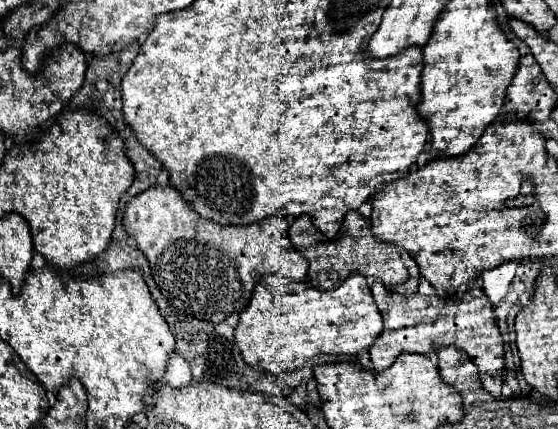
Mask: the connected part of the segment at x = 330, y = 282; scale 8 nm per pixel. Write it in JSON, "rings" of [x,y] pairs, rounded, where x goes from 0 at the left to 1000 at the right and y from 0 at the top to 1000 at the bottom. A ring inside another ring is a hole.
{"rings":[[[625,494],[608,531],[608,541],[600,545],[600,555],[582,555],[579,545],[575,550],[575,594],[565,590],[565,578],[547,594],[547,601],[572,604],[575,606],[597,606],[595,622],[590,622],[591,629],[586,634],[579,627],[573,636],[561,634],[559,627],[554,627],[554,639],[550,643],[550,657],[572,676],[572,681],[590,681],[590,676],[600,676],[615,662],[615,653],[622,653],[625,639],[651,639],[654,648],[676,648],[683,653],[694,676],[701,681],[715,681],[722,690],[737,690],[747,681],[747,662],[751,662],[751,625],[744,615],[744,606],[715,573],[708,578],[704,569],[690,569],[690,564],[679,564],[668,555],[665,545],[665,522],[643,499],[643,494]],[[597,587],[597,597],[590,601],[586,592]]]}

